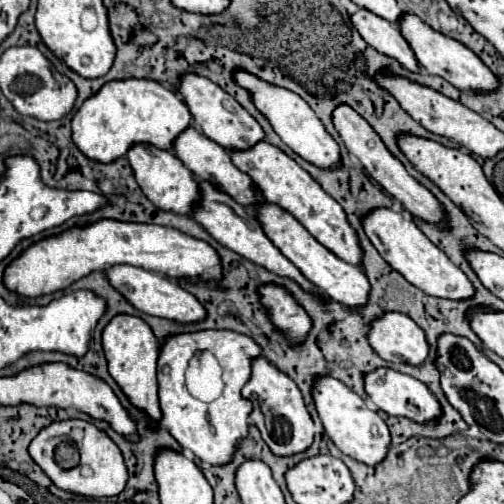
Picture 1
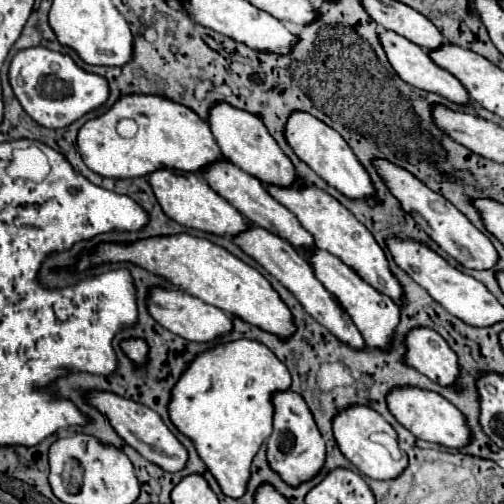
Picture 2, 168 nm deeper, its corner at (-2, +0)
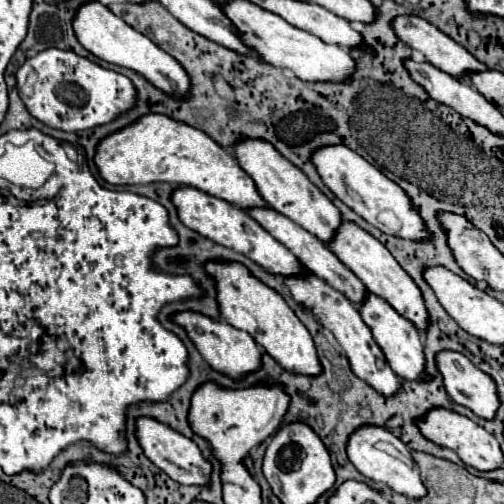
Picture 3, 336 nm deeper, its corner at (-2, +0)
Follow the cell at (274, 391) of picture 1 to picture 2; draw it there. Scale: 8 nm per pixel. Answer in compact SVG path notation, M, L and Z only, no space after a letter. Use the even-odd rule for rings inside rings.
M279 391L273 395L275 415L273 415L273 433L267 439L267 459L269 465L289 483L297 485L301 481L317 475L325 461L325 441L315 425L315 419L303 401L303 397L295 391Z

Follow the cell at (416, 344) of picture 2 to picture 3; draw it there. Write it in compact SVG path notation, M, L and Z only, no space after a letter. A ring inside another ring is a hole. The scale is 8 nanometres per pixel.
M443 351L437 359L445 389L459 405L469 407L481 419L493 419L501 401L495 381L477 369L465 355Z

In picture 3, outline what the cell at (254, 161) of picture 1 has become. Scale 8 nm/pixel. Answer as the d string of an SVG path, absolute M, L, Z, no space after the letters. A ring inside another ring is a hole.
M343 221L343 231L339 231L339 235L335 235L335 243L329 243L327 247L367 285L367 289L373 295L385 299L399 315L409 319L419 331L429 329L429 313L423 303L421 289L407 275L407 271L395 261L395 257L387 251L387 247L383 247L383 243L379 243L373 235L369 235L361 227L355 227L355 223Z

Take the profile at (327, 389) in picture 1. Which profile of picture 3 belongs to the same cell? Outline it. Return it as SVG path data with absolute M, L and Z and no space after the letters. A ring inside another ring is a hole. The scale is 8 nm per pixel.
M359 427L359 431L355 431L355 435L351 435L351 439L349 439L347 455L349 455L351 463L355 465L355 469L357 469L361 475L365 475L367 479L385 483L393 493L401 493L401 495L405 495L405 497L409 497L409 499L421 499L421 497L427 495L427 489L425 489L425 485L421 483L419 469L417 469L417 465L413 463L413 459L411 459L411 455L409 455L409 449L403 445L401 439L397 439L395 435L391 435L387 429L383 429L383 427ZM377 443L389 443L389 445L393 445L393 447L399 451L399 455L401 455L403 459L407 459L407 463L405 463L401 457L393 457L393 455L389 455L387 451L381 451L381 449L377 447Z

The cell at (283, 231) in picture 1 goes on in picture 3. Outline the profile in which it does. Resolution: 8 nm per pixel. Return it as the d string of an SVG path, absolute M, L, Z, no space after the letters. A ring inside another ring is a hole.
M373 293L367 295L367 303L363 303L363 307L359 307L359 313L361 313L365 325L371 329L381 351L385 353L391 369L401 379L407 379L407 381L429 381L431 379L425 373L425 353L423 353L421 333L415 329L415 325L409 319L403 319L385 299L379 299Z

